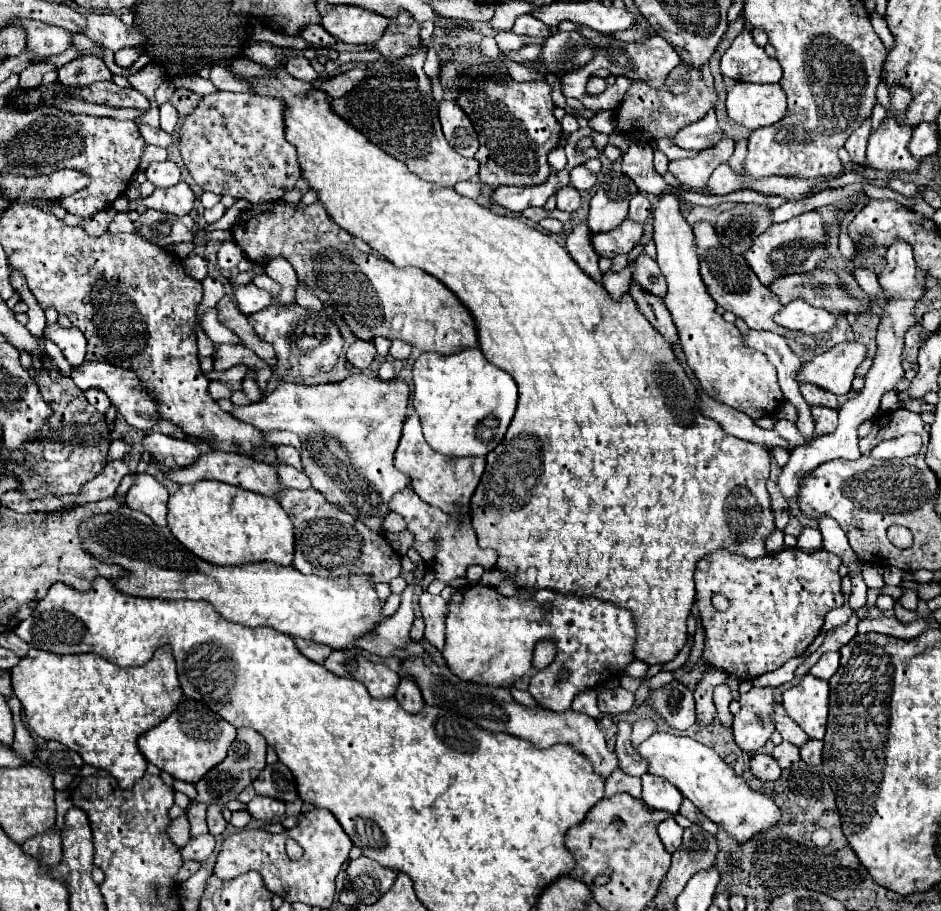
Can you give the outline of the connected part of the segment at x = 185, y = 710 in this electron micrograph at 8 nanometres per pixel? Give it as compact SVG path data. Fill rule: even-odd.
M184 699L184 703L160 725L152 727L138 739L138 749L148 763L166 771L174 779L198 783L216 763L224 761L228 745L236 737L236 727L226 723L218 713L210 711L198 701Z

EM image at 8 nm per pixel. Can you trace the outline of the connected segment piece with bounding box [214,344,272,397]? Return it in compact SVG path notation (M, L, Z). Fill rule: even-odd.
M218 345L216 355L214 355L214 371L226 371L226 369L230 369L234 365L246 365L248 369L256 371L256 383L258 383L260 395L264 397L266 383L272 377L272 369L260 357L256 357L256 353L244 345Z

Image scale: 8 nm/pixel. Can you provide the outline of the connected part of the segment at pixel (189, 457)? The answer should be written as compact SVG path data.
M162 433L146 435L144 449L154 457L154 461L172 471L190 467L200 457L200 449L196 447L196 443L186 439L174 439Z

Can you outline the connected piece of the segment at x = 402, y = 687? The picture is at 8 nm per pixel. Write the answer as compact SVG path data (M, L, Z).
M402 677L400 685L398 685L398 689L396 689L394 699L396 699L396 701L402 705L402 709L408 711L408 713L420 713L422 707L424 707L424 699L422 699L422 695L420 695L418 685L416 685L412 679L408 679L408 677Z

